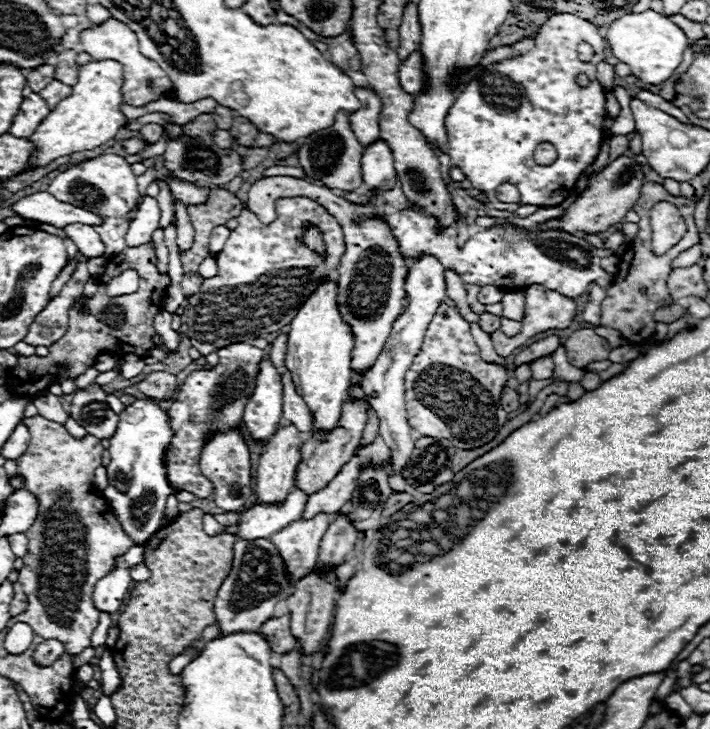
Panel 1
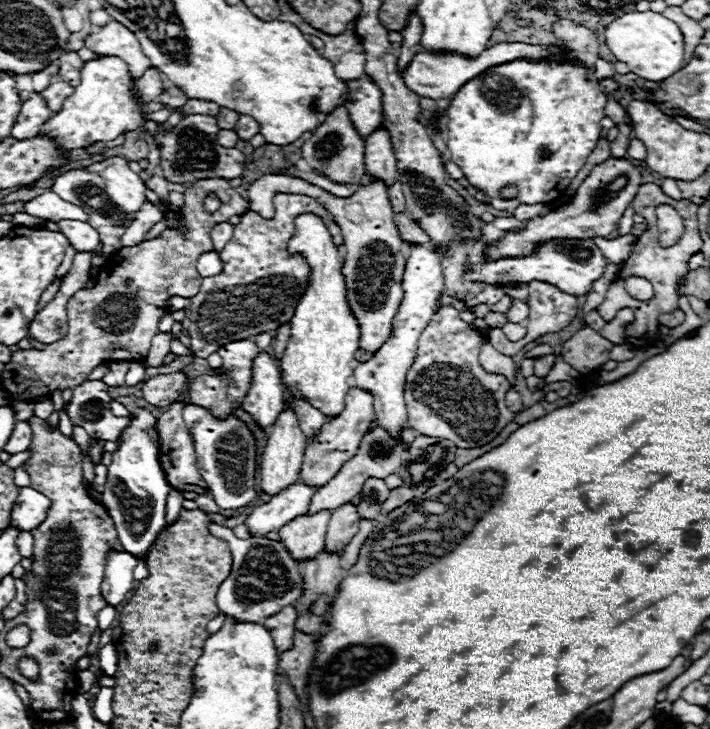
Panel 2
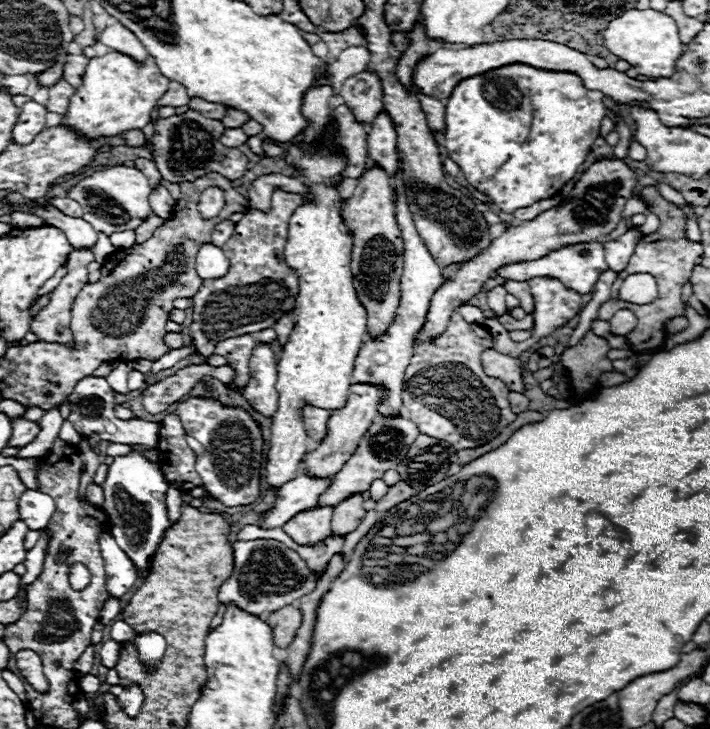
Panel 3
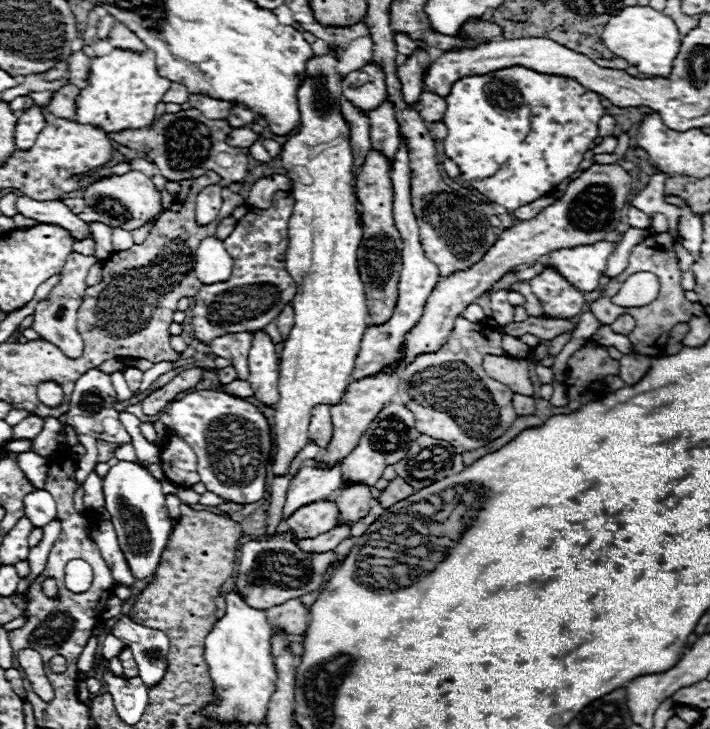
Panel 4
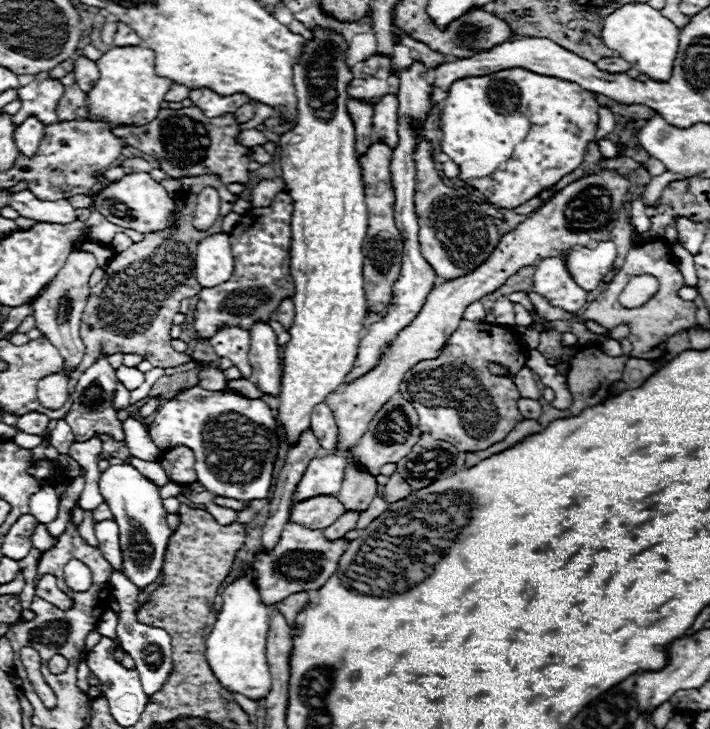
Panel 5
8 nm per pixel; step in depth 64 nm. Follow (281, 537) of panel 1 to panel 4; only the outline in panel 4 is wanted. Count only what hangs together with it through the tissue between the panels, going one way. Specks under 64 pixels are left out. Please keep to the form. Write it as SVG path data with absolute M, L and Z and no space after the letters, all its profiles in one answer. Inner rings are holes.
M320 500L296 510L284 524L300 538L314 538L326 530L332 530L338 522L338 506L334 500Z

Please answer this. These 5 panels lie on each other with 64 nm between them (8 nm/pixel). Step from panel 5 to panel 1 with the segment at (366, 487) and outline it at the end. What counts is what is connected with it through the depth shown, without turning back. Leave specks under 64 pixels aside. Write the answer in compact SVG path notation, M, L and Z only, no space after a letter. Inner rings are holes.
M340 514L330 522L324 540L320 542L320 554L318 562L328 566L338 566L344 560L352 556L354 542L358 538L358 530L352 526L352 520L348 514Z

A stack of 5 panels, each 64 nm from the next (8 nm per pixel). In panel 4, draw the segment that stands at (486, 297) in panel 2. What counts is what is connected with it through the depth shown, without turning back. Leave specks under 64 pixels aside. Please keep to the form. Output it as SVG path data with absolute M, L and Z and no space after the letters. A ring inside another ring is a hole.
M498 290L498 292L492 292L492 318L504 328L506 324L514 322L514 308L512 304L506 300L506 294L504 290Z

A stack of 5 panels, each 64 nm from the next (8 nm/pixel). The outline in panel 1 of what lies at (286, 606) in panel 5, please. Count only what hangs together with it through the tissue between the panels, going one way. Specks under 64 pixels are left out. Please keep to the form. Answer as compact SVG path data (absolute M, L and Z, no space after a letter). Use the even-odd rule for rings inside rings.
M284 614L280 618L270 618L260 628L262 634L270 640L270 648L276 654L286 654L296 648L296 638L290 632L290 614Z

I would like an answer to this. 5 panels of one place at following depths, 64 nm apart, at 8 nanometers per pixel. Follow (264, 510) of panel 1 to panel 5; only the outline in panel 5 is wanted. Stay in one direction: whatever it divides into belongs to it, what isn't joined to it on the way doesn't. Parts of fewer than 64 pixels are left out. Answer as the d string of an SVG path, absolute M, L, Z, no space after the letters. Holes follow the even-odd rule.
M336 454L314 458L308 464L294 492L294 502L306 500L318 494L338 494L344 480L344 466L346 466L346 458Z

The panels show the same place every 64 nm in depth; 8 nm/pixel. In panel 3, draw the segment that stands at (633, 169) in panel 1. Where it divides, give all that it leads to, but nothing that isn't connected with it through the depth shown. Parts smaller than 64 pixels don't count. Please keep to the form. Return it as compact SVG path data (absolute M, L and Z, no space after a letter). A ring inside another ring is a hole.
M604 160L592 164L582 178L574 184L570 192L570 200L566 204L554 206L542 214L538 214L534 220L522 222L520 226L510 226L502 232L500 238L494 238L492 244L474 260L460 266L442 286L436 290L436 296L432 296L430 308L428 308L428 320L416 334L416 344L424 340L438 338L444 328L448 328L452 312L458 312L462 304L466 304L470 298L474 298L482 286L494 278L496 270L504 266L504 262L526 262L536 260L548 254L548 250L556 250L560 246L576 244L576 242L594 242L602 236L610 234L618 228L622 220L622 210L628 198L632 198L636 186L636 174L622 162L622 160Z

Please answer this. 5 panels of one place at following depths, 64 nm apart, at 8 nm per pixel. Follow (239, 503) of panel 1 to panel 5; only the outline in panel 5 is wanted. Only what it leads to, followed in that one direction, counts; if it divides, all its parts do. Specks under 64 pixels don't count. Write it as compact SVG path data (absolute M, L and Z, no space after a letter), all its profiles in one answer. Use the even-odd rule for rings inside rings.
M192 386L178 390L172 400L162 404L162 410L156 412L150 436L160 450L188 446L196 456L198 482L210 494L236 500L256 500L268 498L270 494L274 464L280 450L276 426L276 418L264 400L252 400L230 390L210 392ZM240 416L246 416L268 430L240 430Z

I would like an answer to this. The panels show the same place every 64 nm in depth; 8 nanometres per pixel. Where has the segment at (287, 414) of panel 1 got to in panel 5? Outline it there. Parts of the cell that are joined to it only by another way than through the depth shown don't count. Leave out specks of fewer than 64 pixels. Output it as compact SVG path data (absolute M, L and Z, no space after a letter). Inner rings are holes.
M322 402L312 410L312 430L322 448L334 450L338 446L338 428L328 404Z

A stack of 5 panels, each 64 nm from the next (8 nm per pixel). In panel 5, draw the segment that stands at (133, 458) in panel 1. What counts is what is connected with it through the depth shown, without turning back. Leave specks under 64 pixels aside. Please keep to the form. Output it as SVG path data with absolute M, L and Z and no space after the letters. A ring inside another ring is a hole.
M116 464L100 474L98 488L120 528L124 574L138 588L146 588L154 584L162 572L164 552L172 536L172 530L166 524L166 510L162 506L162 498L158 496L158 486L154 486L134 466Z

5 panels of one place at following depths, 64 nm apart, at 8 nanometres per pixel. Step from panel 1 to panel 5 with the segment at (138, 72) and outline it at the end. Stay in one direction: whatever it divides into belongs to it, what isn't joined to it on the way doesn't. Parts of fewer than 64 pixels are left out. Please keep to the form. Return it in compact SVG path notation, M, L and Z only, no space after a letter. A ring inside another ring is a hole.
M120 22L118 24L118 32L114 36L114 46L140 46L140 44L142 44L140 36L130 26L124 26Z

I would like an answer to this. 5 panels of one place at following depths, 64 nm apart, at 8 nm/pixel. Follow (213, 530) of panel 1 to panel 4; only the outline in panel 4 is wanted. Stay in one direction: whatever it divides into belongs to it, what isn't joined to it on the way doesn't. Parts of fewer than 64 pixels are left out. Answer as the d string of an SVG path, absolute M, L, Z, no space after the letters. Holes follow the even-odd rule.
M286 530L286 536L276 536L264 542L240 544L238 550L242 554L242 564L238 566L238 578L234 588L238 588L246 596L250 606L268 610L272 606L278 606L280 602L304 596L320 588L322 576L328 572L330 566L336 564L336 552L328 550L324 554L308 554L296 546L296 540L296 534L292 530Z

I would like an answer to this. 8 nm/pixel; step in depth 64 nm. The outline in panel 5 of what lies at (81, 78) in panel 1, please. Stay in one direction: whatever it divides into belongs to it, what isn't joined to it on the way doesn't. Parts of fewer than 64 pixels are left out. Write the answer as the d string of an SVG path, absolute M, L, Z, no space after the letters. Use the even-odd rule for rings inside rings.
M114 46L98 62L98 82L88 92L90 116L102 116L110 124L132 124L142 126L158 116L160 104L172 86L170 78L160 78L154 72L154 52L142 46Z

